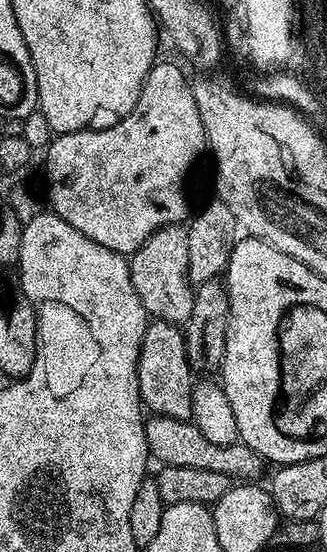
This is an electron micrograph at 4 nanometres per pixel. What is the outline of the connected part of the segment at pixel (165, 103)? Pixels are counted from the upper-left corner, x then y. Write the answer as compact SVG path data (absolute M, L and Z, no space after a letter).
M153 63L134 109L111 127L71 131L56 135L53 140L44 159L44 175L48 178L47 202L52 202L51 210L62 217L62 221L74 225L78 233L86 233L90 241L98 241L98 245L106 245L106 249L130 257L158 228L183 224L189 218L184 182L200 150L205 150L206 140L202 117L198 117L198 105L194 105L194 93L178 64Z

